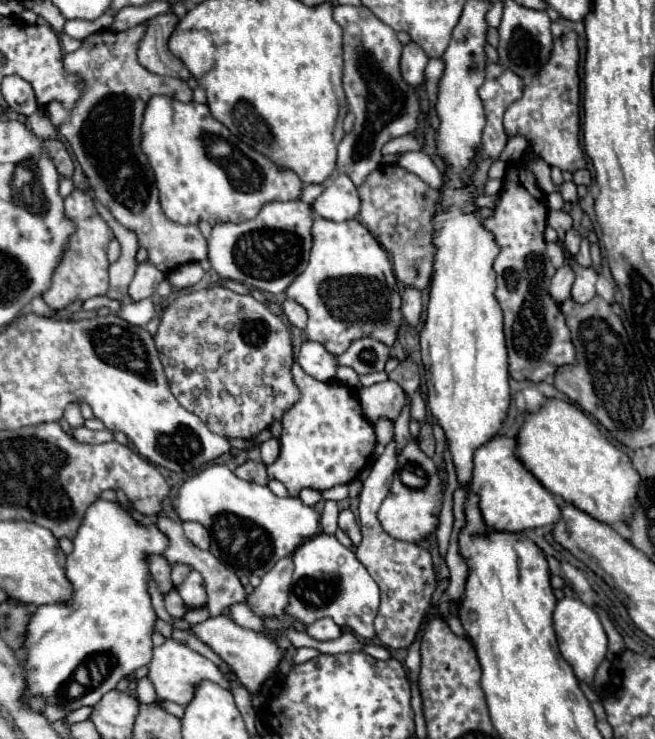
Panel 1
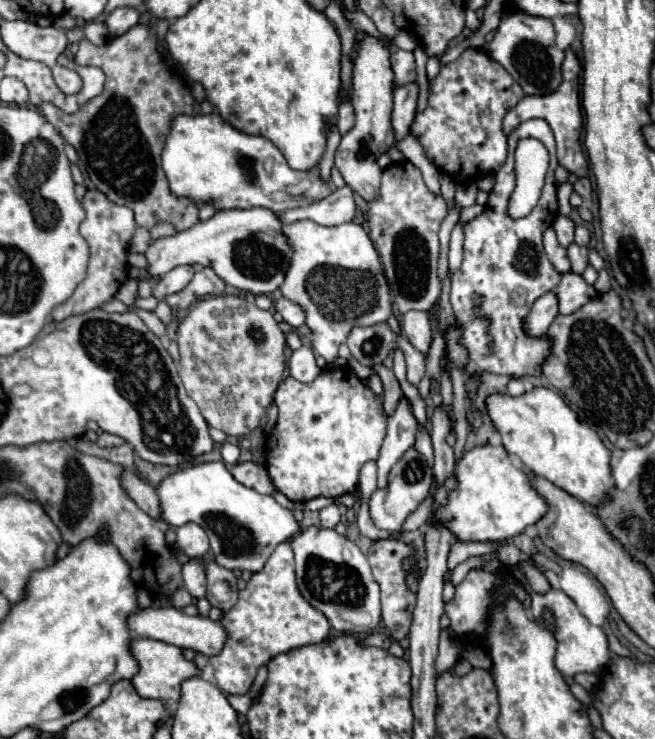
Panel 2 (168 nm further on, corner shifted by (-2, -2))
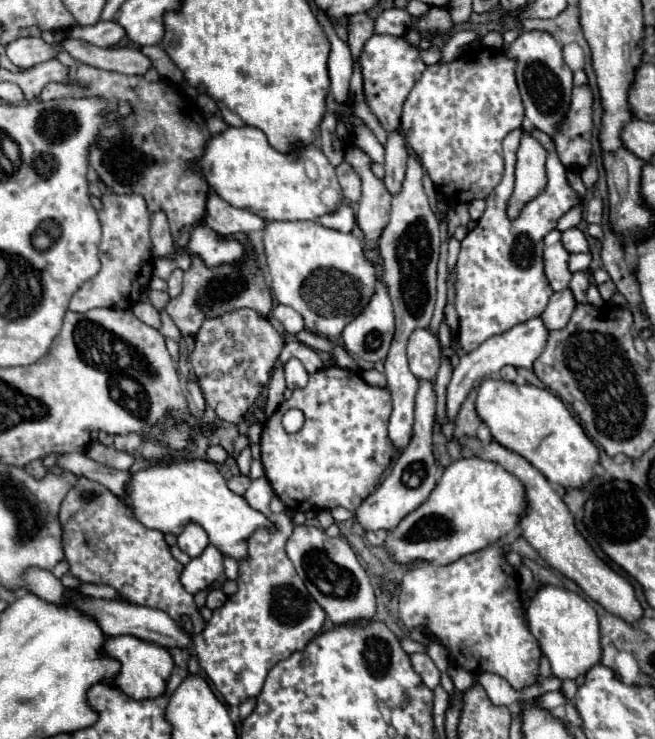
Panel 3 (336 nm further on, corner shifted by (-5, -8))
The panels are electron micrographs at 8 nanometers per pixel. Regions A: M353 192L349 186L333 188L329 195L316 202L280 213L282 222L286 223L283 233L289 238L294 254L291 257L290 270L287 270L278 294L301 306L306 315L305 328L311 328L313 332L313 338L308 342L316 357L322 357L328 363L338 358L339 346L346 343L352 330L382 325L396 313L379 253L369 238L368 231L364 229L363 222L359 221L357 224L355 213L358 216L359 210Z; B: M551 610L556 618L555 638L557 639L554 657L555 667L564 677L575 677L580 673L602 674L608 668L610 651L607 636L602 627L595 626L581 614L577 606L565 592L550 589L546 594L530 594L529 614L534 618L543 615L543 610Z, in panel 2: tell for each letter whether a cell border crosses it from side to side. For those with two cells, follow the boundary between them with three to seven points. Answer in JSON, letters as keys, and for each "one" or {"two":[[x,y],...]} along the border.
{"A":{"two":[[355,220],[329,226],[310,219],[298,219],[286,224]]},"B":"one"}

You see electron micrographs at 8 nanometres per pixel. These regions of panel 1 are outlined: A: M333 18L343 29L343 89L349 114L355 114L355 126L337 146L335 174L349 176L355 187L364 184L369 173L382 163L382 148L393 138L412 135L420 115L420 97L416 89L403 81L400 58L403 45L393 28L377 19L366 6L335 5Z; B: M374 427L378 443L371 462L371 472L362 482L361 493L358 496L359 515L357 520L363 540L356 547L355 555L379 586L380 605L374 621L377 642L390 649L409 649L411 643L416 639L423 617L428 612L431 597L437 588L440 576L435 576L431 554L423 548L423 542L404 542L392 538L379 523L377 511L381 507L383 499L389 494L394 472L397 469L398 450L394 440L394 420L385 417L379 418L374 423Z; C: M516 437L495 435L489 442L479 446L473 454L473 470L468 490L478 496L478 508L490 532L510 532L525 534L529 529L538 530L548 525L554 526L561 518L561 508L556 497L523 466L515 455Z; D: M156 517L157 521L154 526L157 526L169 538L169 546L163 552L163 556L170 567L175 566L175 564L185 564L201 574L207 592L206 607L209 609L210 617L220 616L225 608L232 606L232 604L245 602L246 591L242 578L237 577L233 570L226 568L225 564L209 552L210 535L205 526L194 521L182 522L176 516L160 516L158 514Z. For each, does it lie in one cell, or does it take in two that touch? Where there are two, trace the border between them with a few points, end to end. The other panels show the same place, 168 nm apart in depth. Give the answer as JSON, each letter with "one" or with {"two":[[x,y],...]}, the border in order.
{"A":"one","B":{"two":[[393,439],[383,449],[374,458]]},"C":"one","D":{"two":[[182,522],[181,530],[185,537],[200,549],[208,551]]}}

